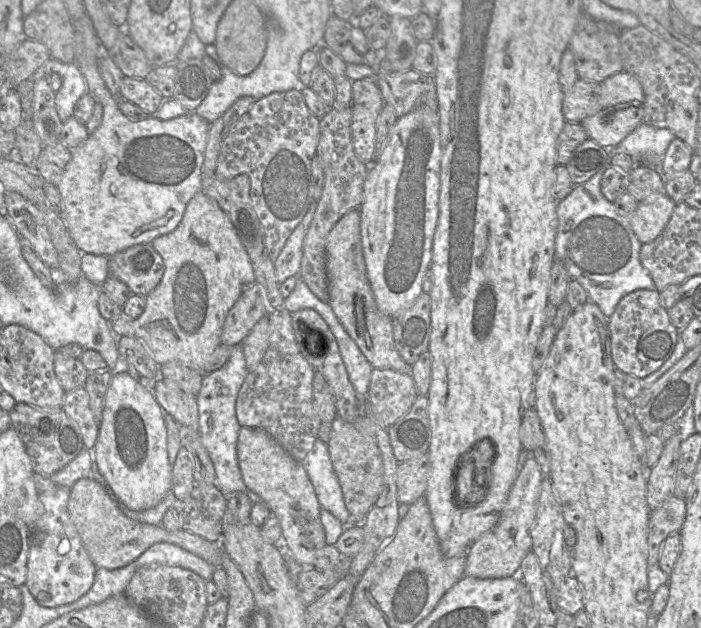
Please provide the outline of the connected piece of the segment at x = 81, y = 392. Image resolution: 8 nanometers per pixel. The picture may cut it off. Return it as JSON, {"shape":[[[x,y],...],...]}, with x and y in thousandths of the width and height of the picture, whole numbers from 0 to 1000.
{"shape":[[[120,615],[93,626],[90,653],[111,675],[120,713],[131,717],[140,699],[141,675],[128,650],[128,634]]]}

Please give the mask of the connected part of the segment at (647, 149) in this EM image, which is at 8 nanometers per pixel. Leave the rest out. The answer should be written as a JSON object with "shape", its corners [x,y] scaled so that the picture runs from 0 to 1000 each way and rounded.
{"shape":[[[916,194],[882,231],[866,236],[869,253],[877,244],[892,242],[910,260],[909,263],[926,264],[944,279],[950,239],[963,218],[951,204],[939,204]]]}

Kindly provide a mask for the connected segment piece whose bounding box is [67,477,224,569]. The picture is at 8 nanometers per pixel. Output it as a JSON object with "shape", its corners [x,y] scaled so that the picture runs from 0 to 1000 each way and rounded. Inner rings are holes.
{"shape":[[[131,760],[117,761],[101,775],[96,807],[117,866],[138,904],[177,903],[194,892],[214,869],[227,863],[250,866],[291,890],[304,903],[315,903],[320,874],[314,863],[297,861],[260,842],[243,847],[231,836],[200,833],[180,823],[150,779]]]}

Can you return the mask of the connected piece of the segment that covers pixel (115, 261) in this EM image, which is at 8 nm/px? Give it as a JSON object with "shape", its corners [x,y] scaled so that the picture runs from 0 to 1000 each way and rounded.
{"shape":[[[198,389],[155,409],[154,432],[157,439],[178,451],[191,470],[208,473],[231,446],[235,422],[217,389]]]}

